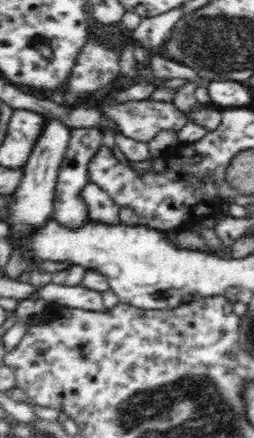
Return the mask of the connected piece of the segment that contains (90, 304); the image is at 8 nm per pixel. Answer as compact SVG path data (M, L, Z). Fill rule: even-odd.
M55 281L38 287L39 298L58 306L66 306L87 311L105 312L102 294L83 286L67 287L56 285Z

